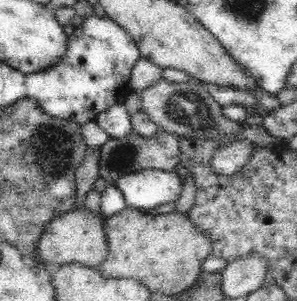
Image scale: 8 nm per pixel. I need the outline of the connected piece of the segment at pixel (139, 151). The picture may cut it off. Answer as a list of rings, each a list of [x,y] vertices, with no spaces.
[[[158,130],[152,137],[139,136],[135,131],[125,138],[109,139],[104,145],[99,146],[101,151],[100,170],[98,177],[101,177],[106,186],[116,185],[121,176],[146,169],[163,170],[165,173],[175,173],[181,164],[182,141],[173,134]]]

